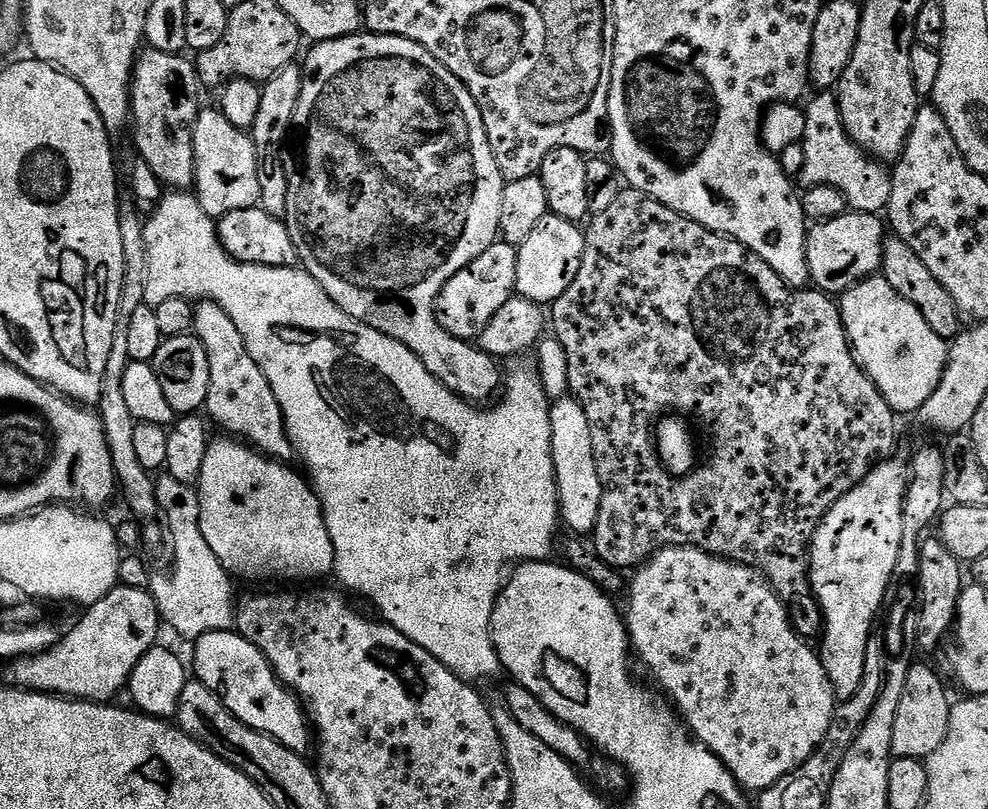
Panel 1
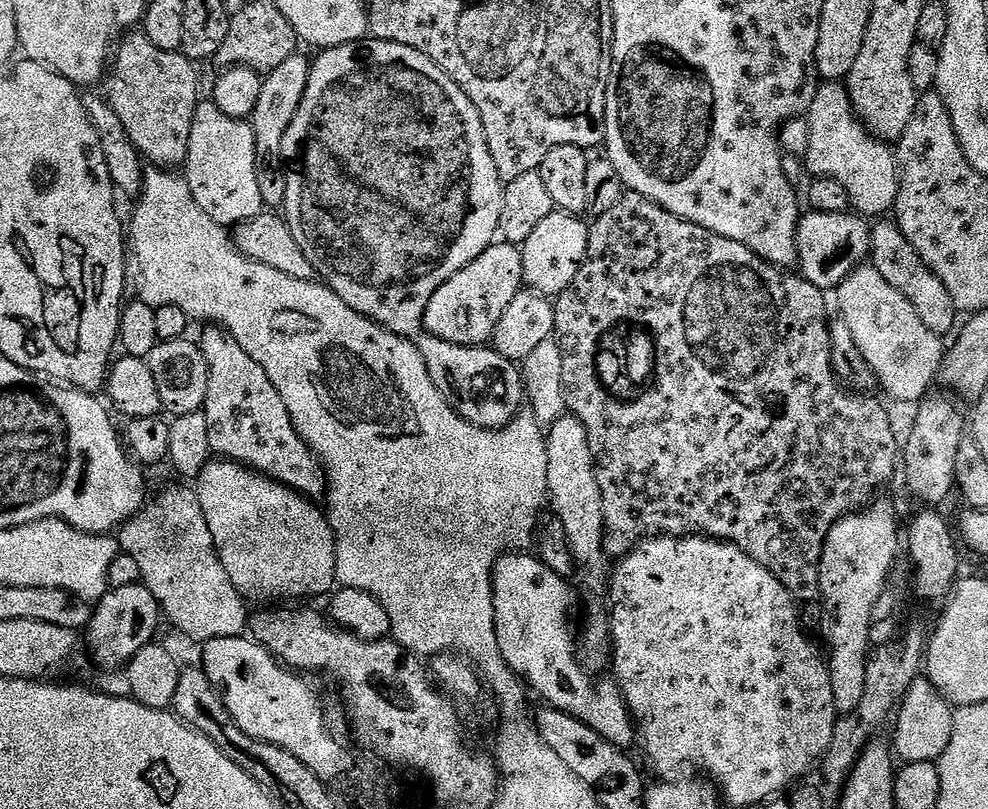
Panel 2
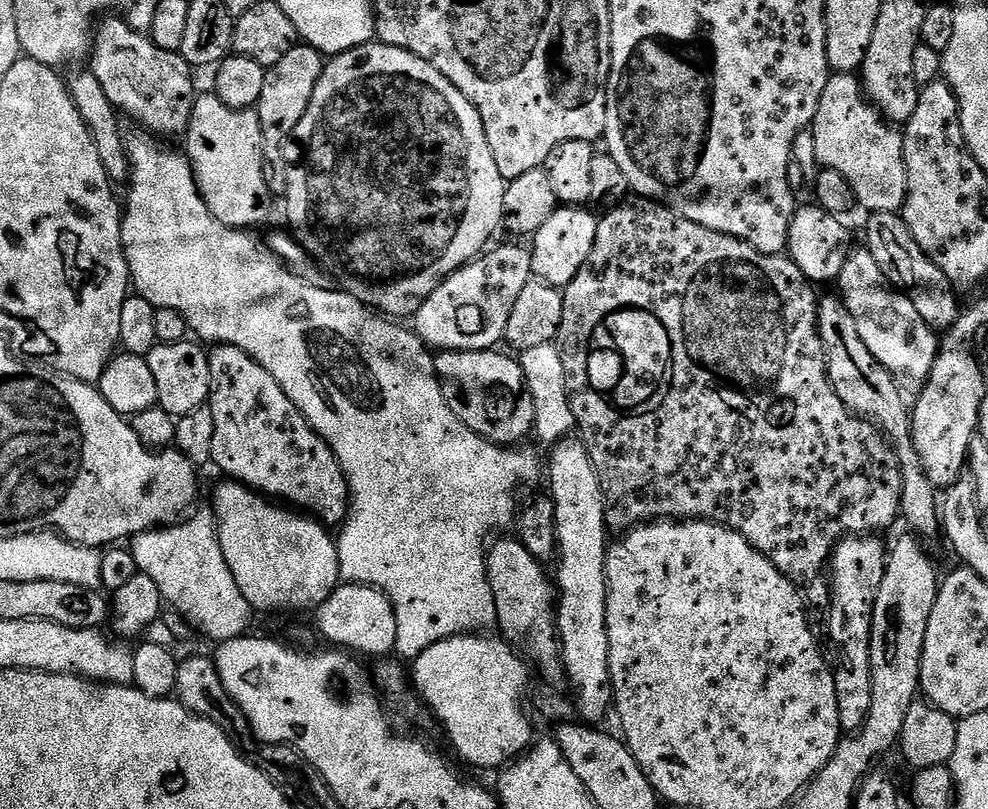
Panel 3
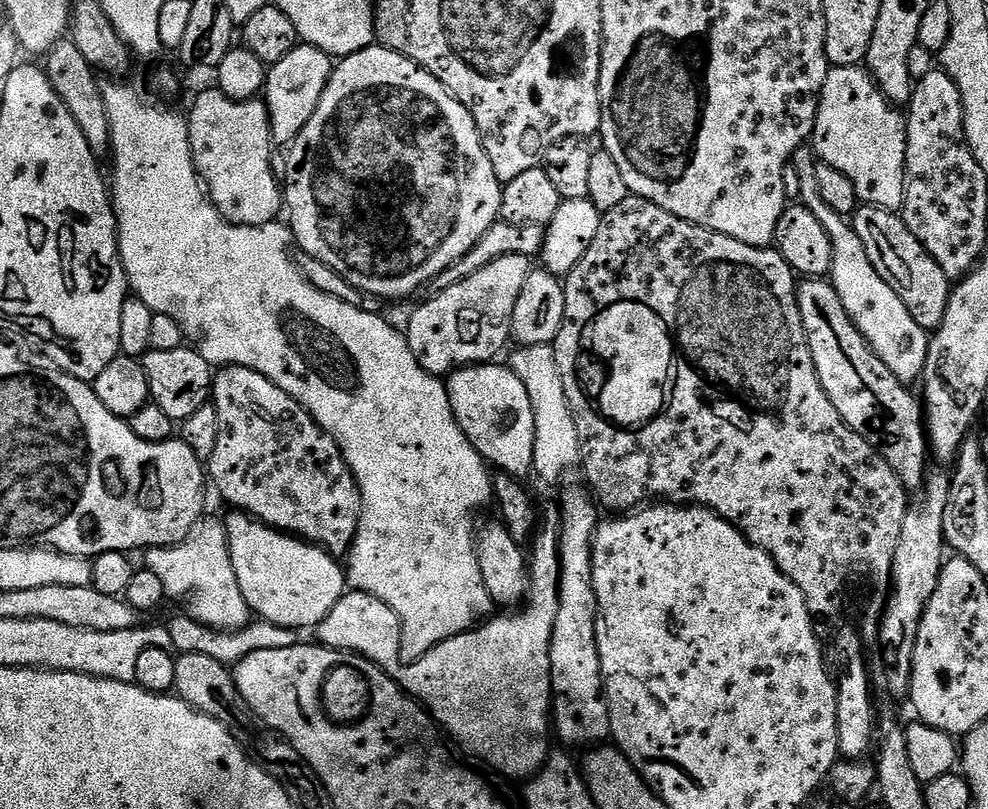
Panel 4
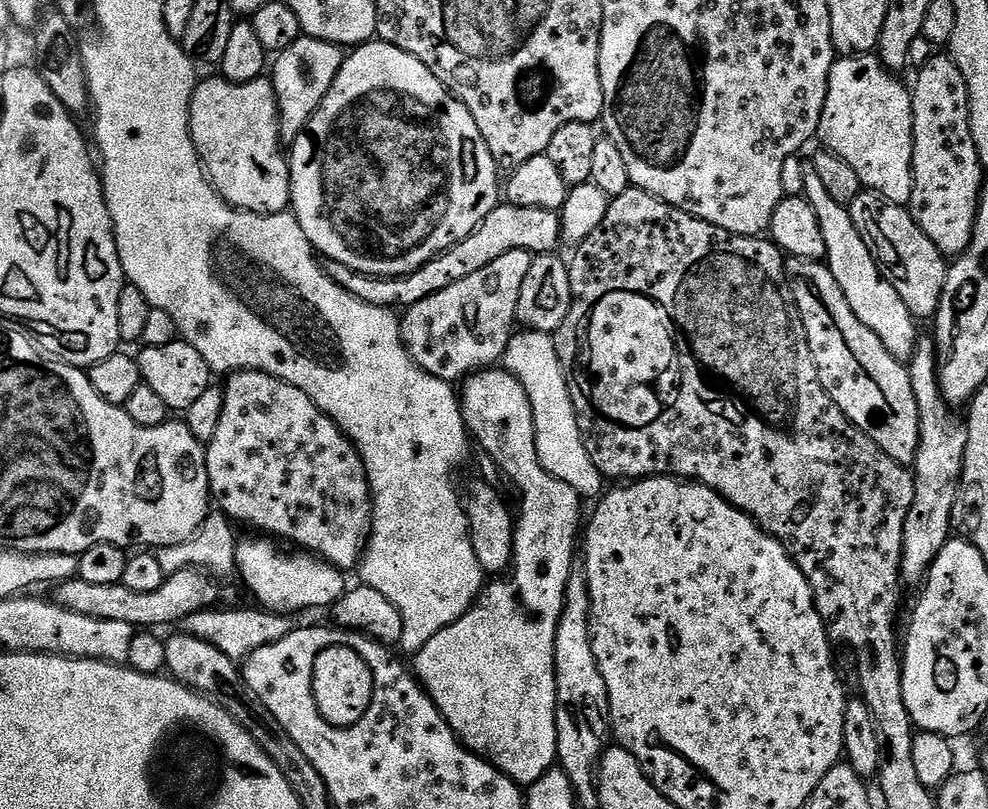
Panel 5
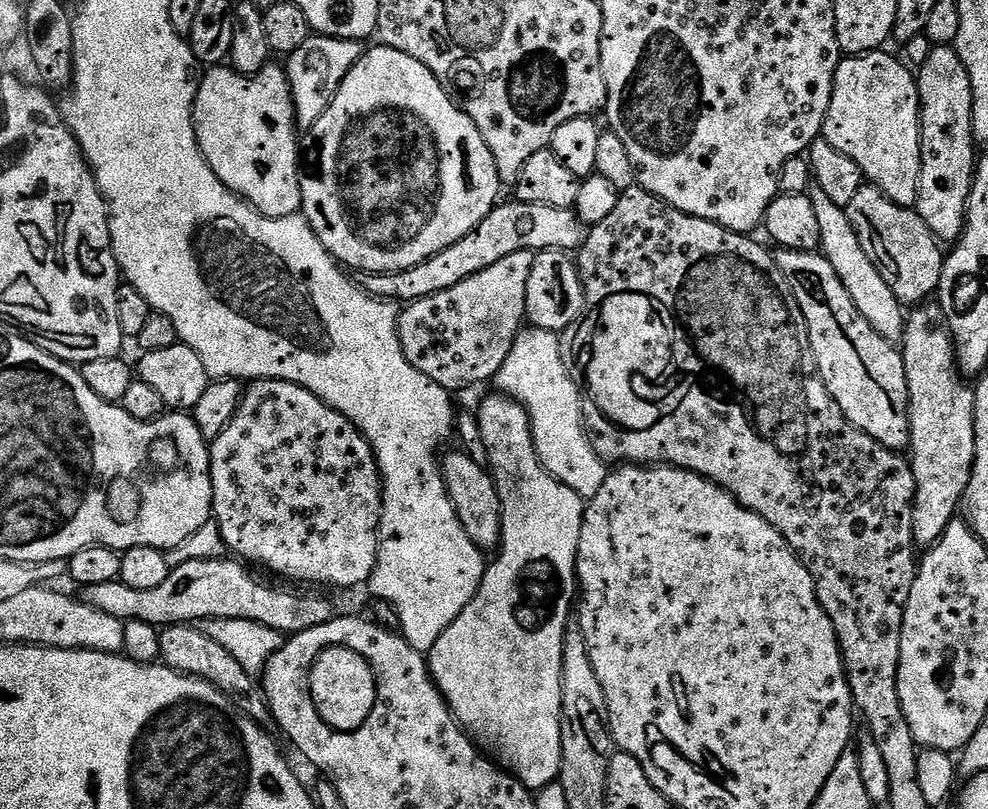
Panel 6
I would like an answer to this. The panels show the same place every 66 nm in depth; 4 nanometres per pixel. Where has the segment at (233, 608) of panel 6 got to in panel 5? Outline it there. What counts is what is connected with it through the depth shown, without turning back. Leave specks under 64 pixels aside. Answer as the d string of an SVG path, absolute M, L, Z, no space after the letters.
M190 567L174 575L169 575L158 590L150 592L136 592L133 588L128 588L122 582L114 586L94 586L91 582L82 582L79 578L65 580L55 589L55 603L61 604L66 610L72 610L74 614L84 614L86 618L104 618L106 622L130 622L138 630L160 630L163 624L179 625L190 614L203 612L211 609L212 604L220 596L220 588L216 585L217 581L213 579L207 571L197 570Z

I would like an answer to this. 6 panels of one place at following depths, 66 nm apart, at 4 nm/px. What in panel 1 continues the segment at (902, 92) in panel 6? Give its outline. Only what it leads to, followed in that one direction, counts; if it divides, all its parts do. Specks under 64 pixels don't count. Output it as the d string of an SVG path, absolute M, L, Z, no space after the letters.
M820 90L815 95L812 101L807 101L804 108L806 134L802 143L806 162L798 177L799 183L804 183L808 188L834 186L842 190L848 207L853 212L883 213L890 202L891 171L881 161L872 159L852 141L842 122L837 93L832 90Z

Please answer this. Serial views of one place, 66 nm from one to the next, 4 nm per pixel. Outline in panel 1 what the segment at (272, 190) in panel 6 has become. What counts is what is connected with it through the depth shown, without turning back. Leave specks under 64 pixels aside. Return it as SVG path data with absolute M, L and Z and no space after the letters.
M205 107L194 126L194 195L208 216L219 218L230 214L230 210L257 207L260 187L258 162L251 135L245 129L234 126L234 122L230 122L230 118L226 118L223 112L212 108Z

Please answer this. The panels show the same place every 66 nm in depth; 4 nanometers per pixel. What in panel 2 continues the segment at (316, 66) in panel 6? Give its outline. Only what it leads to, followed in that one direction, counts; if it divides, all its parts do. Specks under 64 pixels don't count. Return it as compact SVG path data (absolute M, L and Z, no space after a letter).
M303 54L286 58L286 62L274 66L274 70L264 76L258 106L254 106L254 114L250 117L256 143L258 190L262 190L264 203L272 210L279 209L286 198L286 165L280 155L282 138L286 138L286 130L290 122L294 122L294 114L298 114L298 106L302 106L302 98L310 82L311 69L309 57L306 58Z

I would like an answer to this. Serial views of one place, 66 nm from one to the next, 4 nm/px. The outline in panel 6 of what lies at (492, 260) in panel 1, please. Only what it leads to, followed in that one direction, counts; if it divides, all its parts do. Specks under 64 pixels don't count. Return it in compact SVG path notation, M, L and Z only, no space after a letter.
M534 252L510 254L510 258L494 262L494 266L458 282L458 286L450 290L442 290L407 305L401 311L396 333L400 336L400 345L410 366L426 374L435 384L441 384L449 390L468 388L471 384L482 383L483 380L491 381L498 370L502 370L514 346L516 335L525 323L526 282L530 282L530 270L534 266L535 257Z

